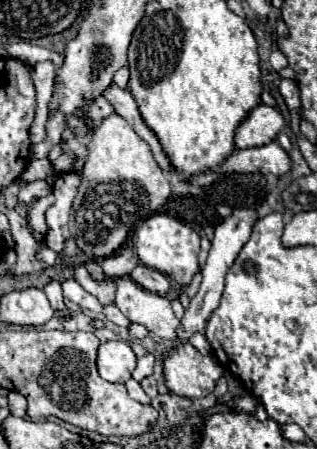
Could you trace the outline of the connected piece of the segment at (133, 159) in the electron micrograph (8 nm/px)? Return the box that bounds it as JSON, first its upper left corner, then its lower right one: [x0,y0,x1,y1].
[70,114,170,260]

